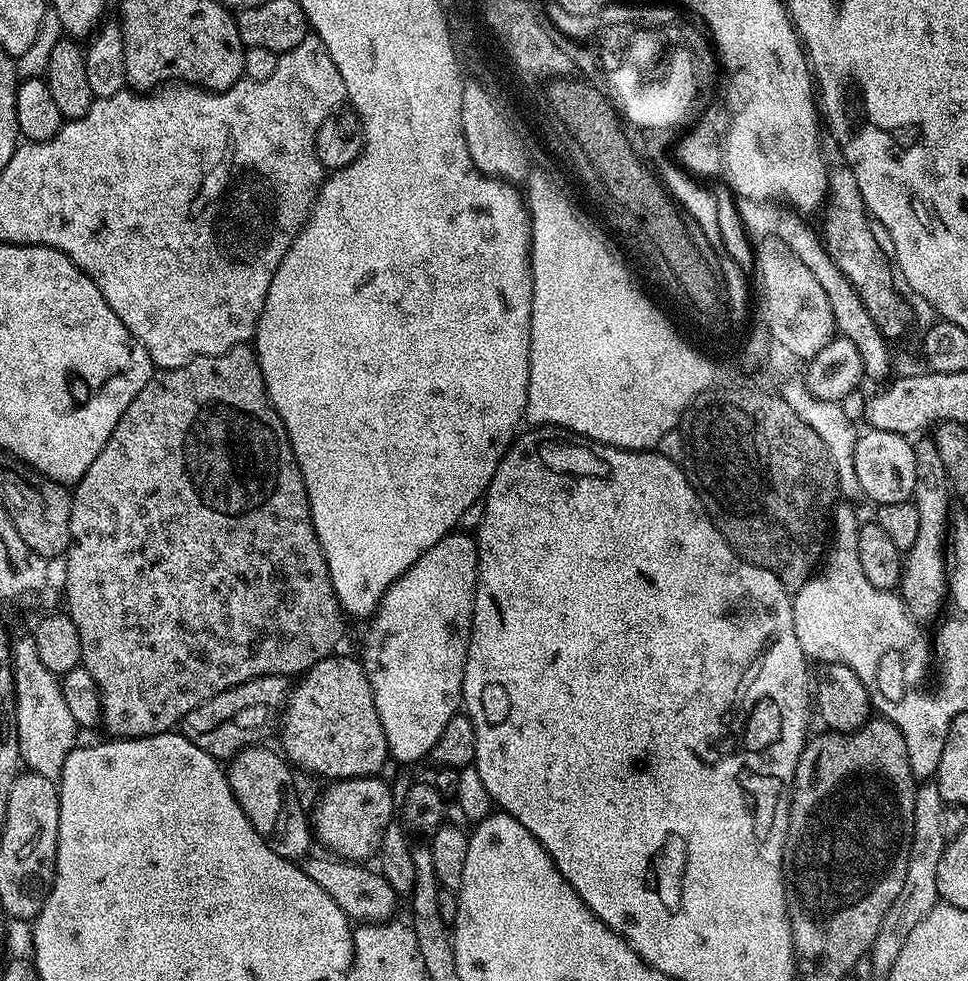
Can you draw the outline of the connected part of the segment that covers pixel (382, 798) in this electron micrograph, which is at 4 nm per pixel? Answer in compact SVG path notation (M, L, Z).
M378 776L333 781L319 798L310 814L310 826L315 839L339 859L362 862L383 843L385 830L393 821L394 798L389 786Z

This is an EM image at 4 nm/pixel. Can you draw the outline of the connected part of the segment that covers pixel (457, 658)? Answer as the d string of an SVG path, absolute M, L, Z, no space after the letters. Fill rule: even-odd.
M453 530L442 537L423 560L414 562L386 590L376 608L375 616L367 625L362 663L374 694L374 706L386 734L388 755L400 764L412 764L429 755L432 747L442 738L446 722L457 715L464 695L464 667L468 657L468 643L472 633L472 611L476 605L476 575L480 559L476 541L463 530Z

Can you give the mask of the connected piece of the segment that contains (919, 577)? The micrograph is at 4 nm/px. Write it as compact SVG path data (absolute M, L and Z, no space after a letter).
M932 438L917 439L916 450L916 490L914 503L918 510L918 538L914 538L914 546L906 554L904 575L898 585L905 609L917 621L932 620L940 612L944 600L946 604L946 541L950 536L950 511L948 512L948 496L950 500L950 481L942 466L942 458L938 458L938 450Z

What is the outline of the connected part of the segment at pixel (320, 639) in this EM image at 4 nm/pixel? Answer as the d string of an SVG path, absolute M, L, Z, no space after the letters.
M251 347L231 348L230 351L223 352L220 356L199 356L177 368L161 368L153 371L152 376L146 382L146 386L142 386L142 390L138 390L134 402L130 402L130 406L126 406L122 418L118 422L118 426L114 426L114 434L110 434L110 442L106 442L102 454L98 454L98 458L94 458L90 470L86 470L84 477L77 480L74 485L72 509L70 510L70 538L72 541L68 544L66 559L63 561L63 563L65 562L64 596L68 599L66 611L72 617L74 626L78 626L82 666L92 675L100 691L102 728L108 731L107 735L109 737L135 738L138 736L157 736L159 732L171 732L179 725L186 714L190 714L190 710L202 706L202 702L214 698L214 694L224 692L228 688L233 688L242 682L253 680L259 676L299 677L307 672L309 668L313 668L319 660L324 660L339 649L336 647L339 646L340 639L344 636L344 620L346 621L346 616L338 602L334 586L330 582L328 563L322 554L318 538L314 534L312 511L308 505L308 495L302 478L302 470L294 458L294 450L290 446L290 438L286 434L286 426L282 422L280 415L274 410L272 403L268 400L268 392L264 389L262 370L258 366L255 351Z

